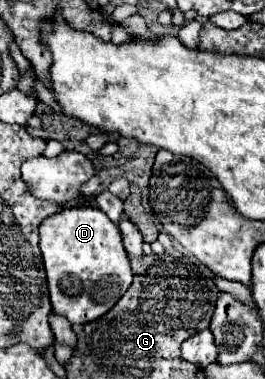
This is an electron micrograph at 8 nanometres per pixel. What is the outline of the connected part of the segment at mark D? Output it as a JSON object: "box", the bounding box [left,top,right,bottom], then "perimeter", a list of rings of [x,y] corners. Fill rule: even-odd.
{"box":[40,205,132,323],"perimeter":[[[72,205],[56,215],[46,217],[40,223],[40,251],[44,259],[44,269],[48,275],[48,291],[52,301],[52,311],[64,315],[70,323],[90,323],[102,317],[114,303],[126,293],[132,283],[130,259],[124,251],[120,229],[112,223],[104,211],[90,205]]]}

